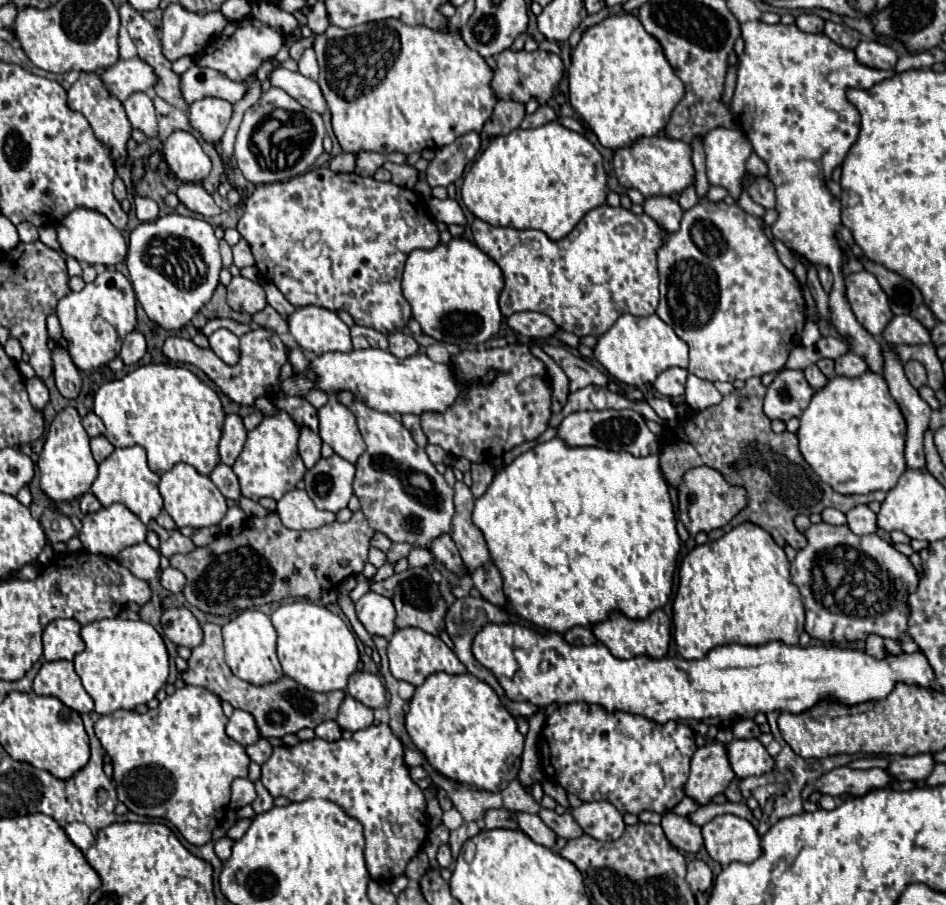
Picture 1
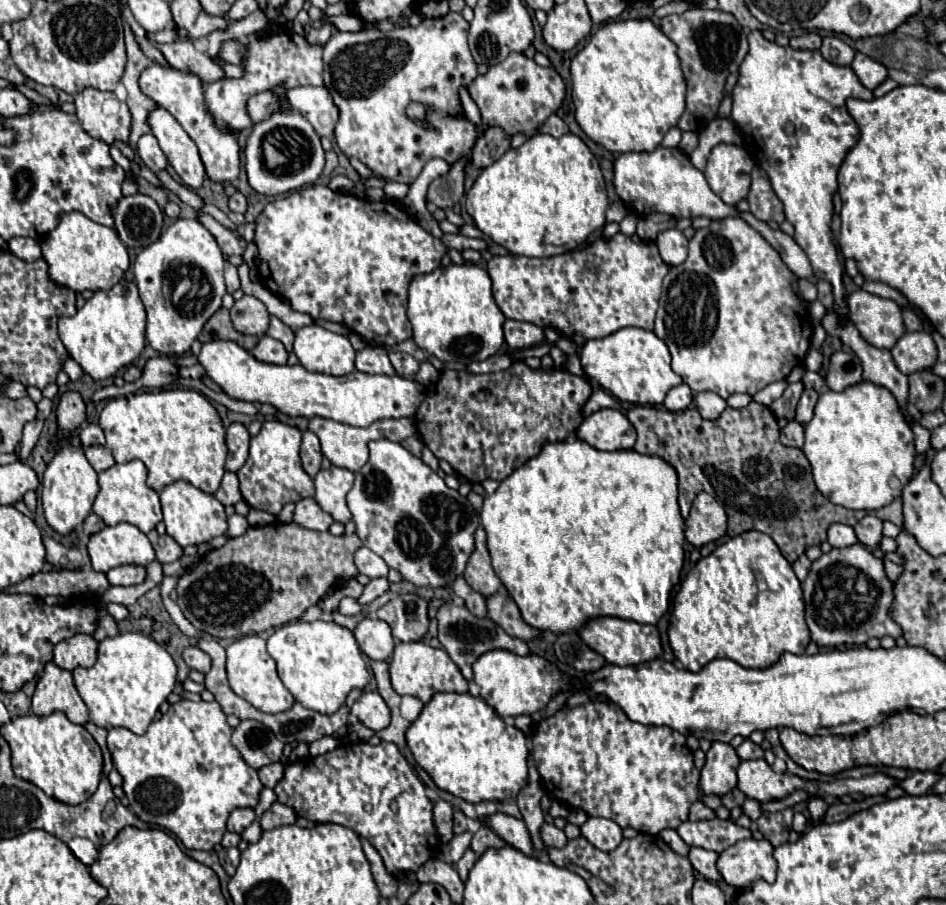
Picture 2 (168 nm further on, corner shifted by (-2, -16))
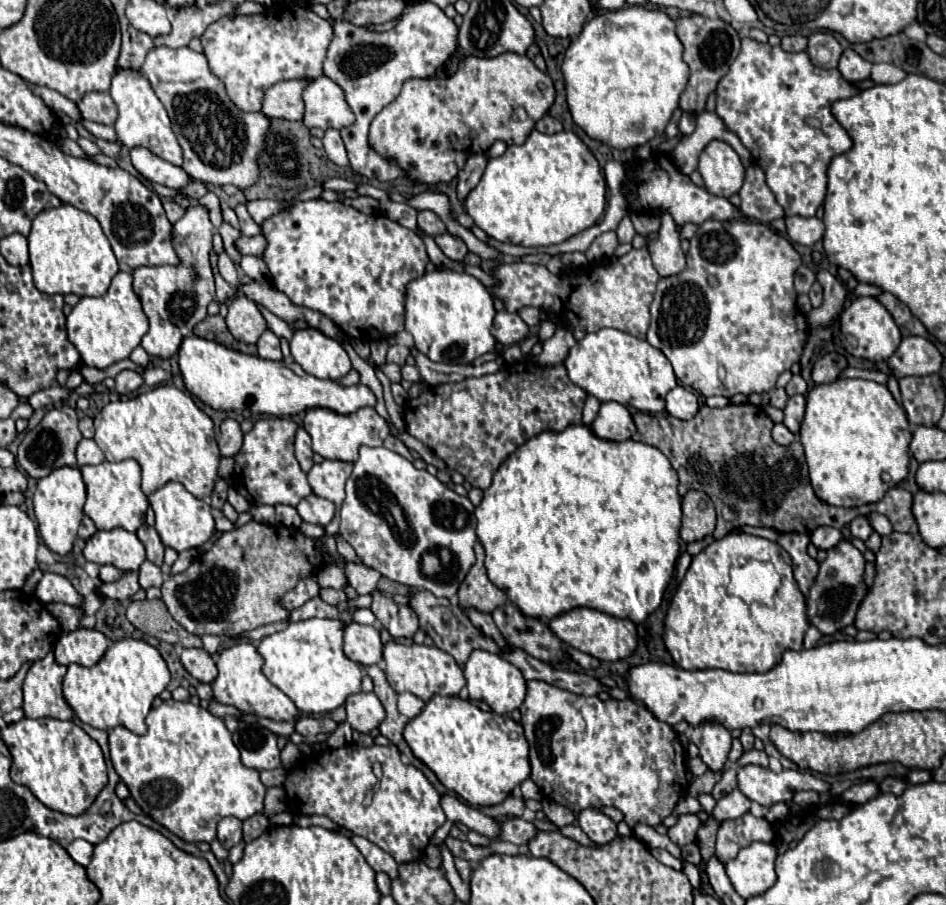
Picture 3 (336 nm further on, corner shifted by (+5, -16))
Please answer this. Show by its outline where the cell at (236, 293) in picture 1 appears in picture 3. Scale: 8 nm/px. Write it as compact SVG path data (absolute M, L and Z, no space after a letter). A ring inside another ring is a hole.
M237 296L229 304L229 314L225 320L233 338L247 344L255 344L263 330L267 330L265 318L261 316L257 304L247 296Z

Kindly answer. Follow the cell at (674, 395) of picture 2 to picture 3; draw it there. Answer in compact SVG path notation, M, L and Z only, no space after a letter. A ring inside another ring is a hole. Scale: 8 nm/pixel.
M677 384L667 394L667 412L675 418L691 420L691 416L695 416L695 412L699 412L699 400L691 390Z

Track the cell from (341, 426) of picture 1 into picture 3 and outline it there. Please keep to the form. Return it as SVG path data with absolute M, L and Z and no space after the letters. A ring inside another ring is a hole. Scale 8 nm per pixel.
M309 408L303 420L303 428L313 440L311 444L313 452L329 460L345 460L345 462L355 462L359 456L359 448L363 444L381 446L383 440L389 436L389 426L377 414L375 408L359 408L359 412L353 412L351 416L331 412L329 408Z

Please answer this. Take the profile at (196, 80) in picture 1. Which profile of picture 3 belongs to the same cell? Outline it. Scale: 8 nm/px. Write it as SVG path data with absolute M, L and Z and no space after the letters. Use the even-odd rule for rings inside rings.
M285 80L265 92L263 114L273 120L303 120L303 88L311 80Z

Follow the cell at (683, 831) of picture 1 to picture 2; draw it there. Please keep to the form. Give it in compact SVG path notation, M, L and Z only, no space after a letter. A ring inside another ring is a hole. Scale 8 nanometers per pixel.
M692 846L690 852L688 852L688 860L692 864L692 868L696 872L700 872L704 878L708 880L720 880L720 872L716 870L716 858L718 854L716 852L710 852L710 850L704 850L704 848L696 848Z

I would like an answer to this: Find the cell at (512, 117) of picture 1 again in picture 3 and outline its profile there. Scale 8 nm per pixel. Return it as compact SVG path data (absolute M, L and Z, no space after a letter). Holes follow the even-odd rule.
M475 154L467 160L465 168L457 174L457 200L459 202L465 202L471 188L475 188L475 184L481 180L485 166L487 166L485 154Z

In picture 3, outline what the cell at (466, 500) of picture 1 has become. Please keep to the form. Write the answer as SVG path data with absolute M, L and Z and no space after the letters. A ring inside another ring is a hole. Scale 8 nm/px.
M477 542L475 546L475 554L477 554L477 562L475 566L469 570L465 582L459 588L459 606L463 610L469 608L477 608L479 612L491 614L495 608L503 606L507 602L507 594L503 590L499 590L495 584L491 584L491 580L487 578L485 572L485 552L483 546Z

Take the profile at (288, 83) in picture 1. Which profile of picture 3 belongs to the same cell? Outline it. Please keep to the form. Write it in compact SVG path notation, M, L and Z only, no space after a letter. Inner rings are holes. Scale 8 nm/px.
M321 76L319 80L313 80L305 92L305 116L303 122L309 128L345 128L355 122L355 114L351 112L343 90L339 84L329 80L327 76Z

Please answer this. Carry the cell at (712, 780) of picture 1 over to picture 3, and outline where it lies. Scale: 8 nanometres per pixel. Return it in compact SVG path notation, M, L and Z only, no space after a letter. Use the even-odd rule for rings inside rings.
M719 722L699 724L691 730L691 740L699 748L701 760L711 770L723 770L727 754L731 750L731 732Z

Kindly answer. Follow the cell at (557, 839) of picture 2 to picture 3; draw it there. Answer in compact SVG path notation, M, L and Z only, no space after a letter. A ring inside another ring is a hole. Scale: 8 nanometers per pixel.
M513 818L513 820L507 820L501 824L501 830L499 830L499 838L505 840L505 842L511 842L511 844L525 844L529 842L533 836L537 834L537 828L523 820L523 818Z

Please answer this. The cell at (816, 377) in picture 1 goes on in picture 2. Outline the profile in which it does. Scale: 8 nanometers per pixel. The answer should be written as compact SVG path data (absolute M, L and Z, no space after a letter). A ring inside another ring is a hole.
M804 390L802 392L802 398L800 398L798 408L796 408L796 420L800 424L806 424L806 422L812 420L816 402L818 402L818 392L814 392L814 390Z

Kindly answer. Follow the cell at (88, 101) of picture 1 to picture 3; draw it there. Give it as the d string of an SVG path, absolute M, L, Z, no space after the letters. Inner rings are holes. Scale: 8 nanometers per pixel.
M89 92L79 102L79 110L85 120L93 120L99 124L113 124L117 118L115 102L109 92Z

